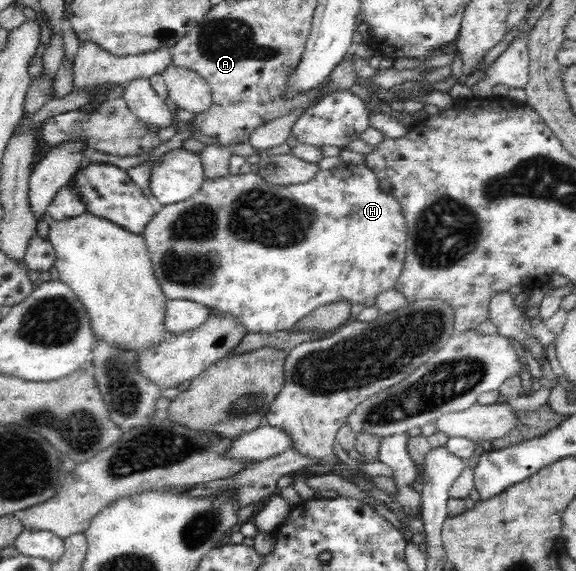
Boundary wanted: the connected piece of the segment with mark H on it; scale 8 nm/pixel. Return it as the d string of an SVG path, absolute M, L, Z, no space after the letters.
M353 163L344 164L331 171L319 170L315 178L305 183L292 183L291 186L275 186L265 182L257 173L237 174L227 178L206 179L199 192L183 202L164 206L147 223L141 236L144 238L148 254L159 282L168 301L187 300L207 306L213 312L230 315L247 333L289 332L294 324L317 308L345 301L351 306L363 305L367 298L379 297L383 292L397 285L404 268L407 252L407 227L400 204L378 181L377 175L366 166Z

